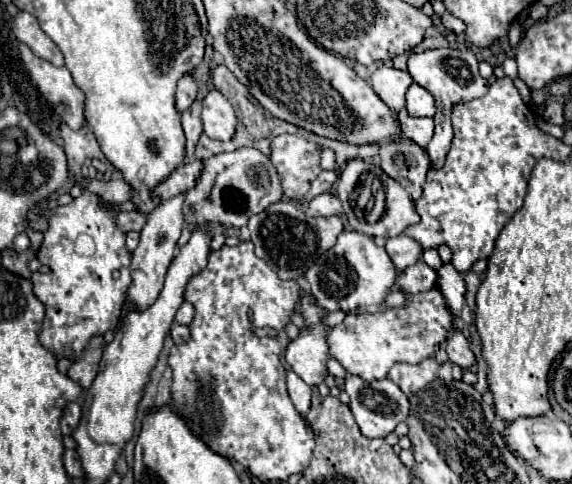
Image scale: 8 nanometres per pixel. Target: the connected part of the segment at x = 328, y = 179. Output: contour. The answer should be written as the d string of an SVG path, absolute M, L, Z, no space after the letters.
M321 172L321 174L319 174L315 180L313 180L311 190L305 194L305 200L309 202L311 198L315 198L315 196L319 196L319 194L329 192L335 180L337 180L337 172Z

